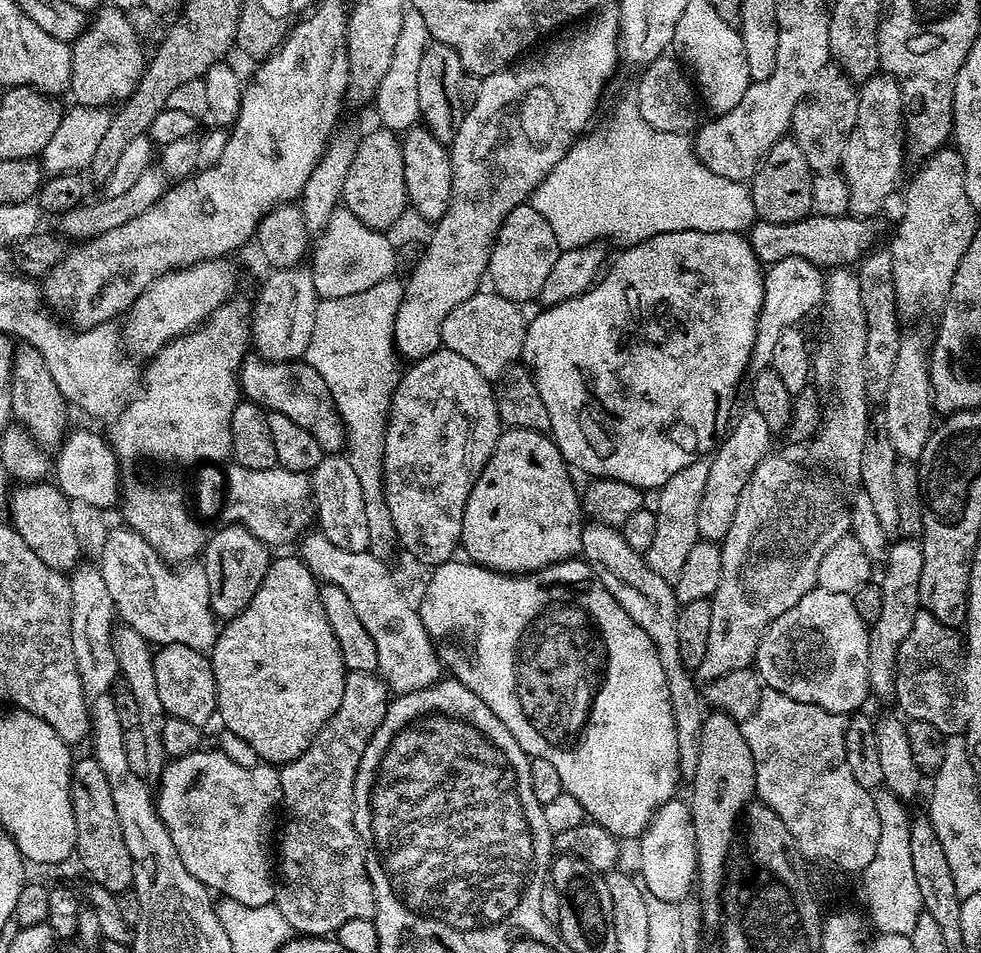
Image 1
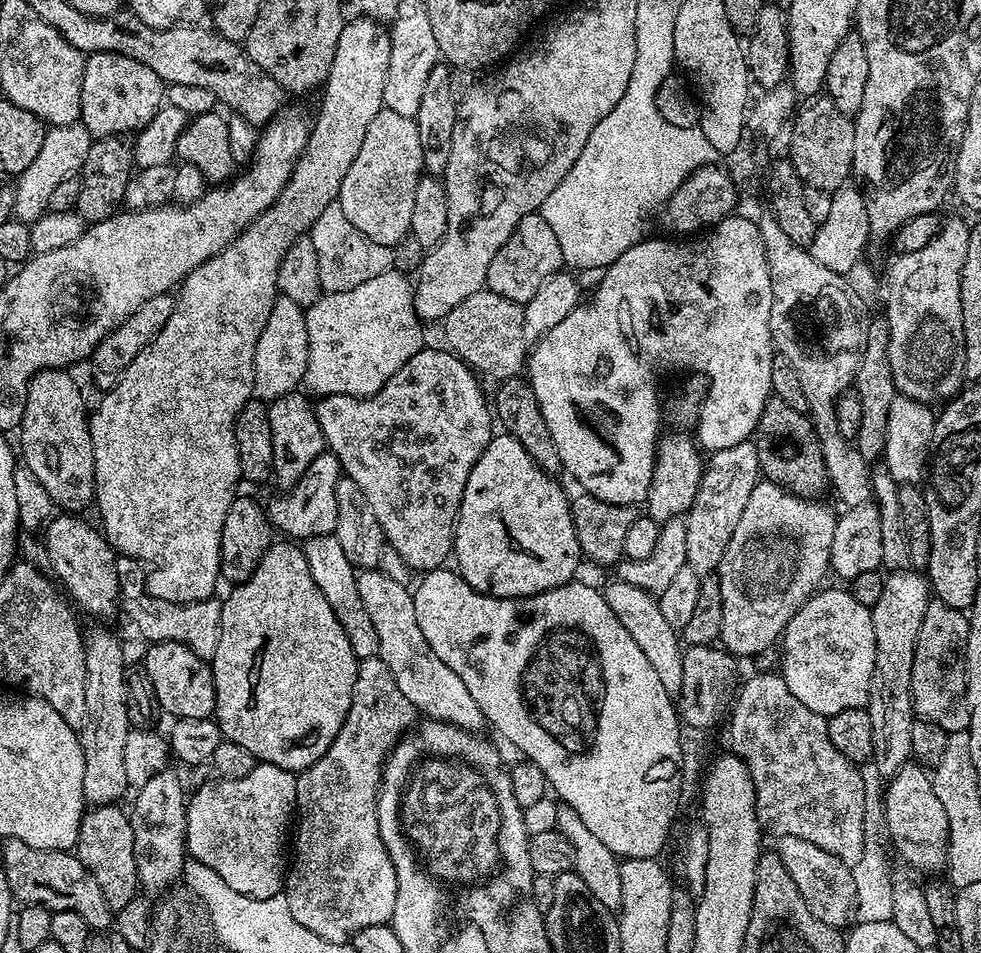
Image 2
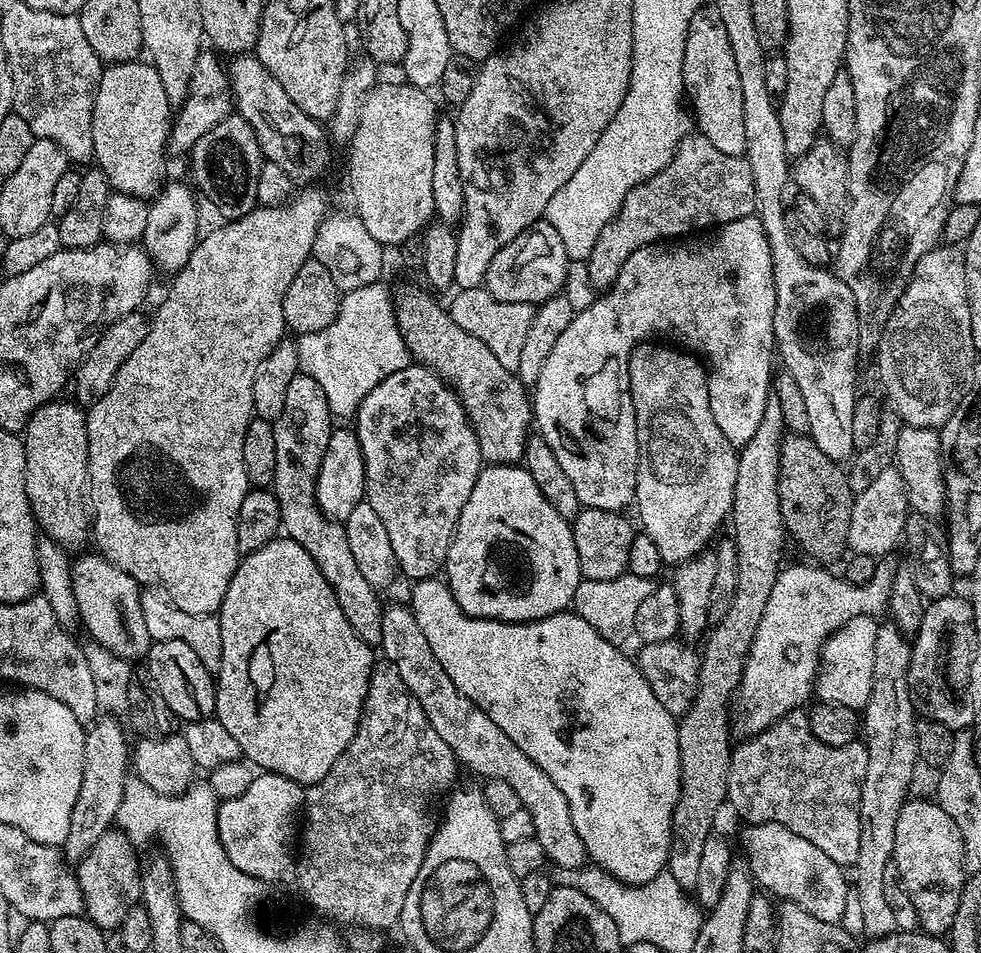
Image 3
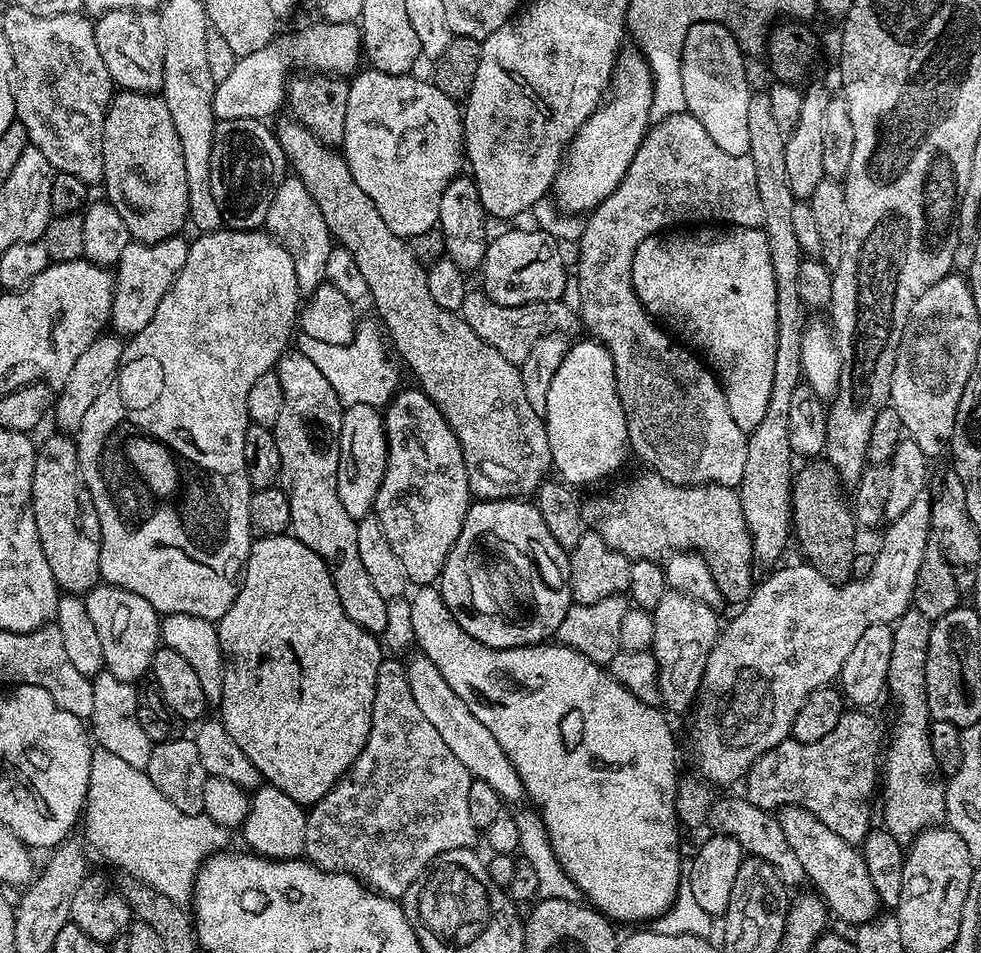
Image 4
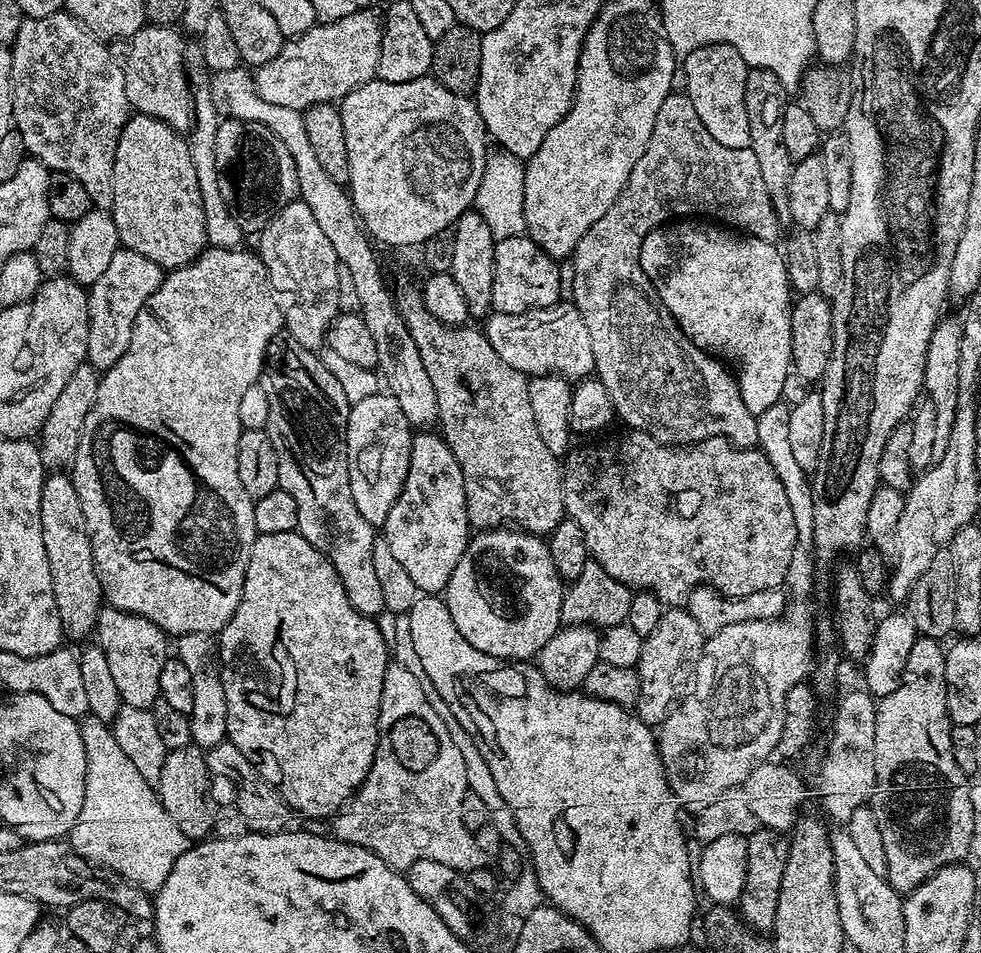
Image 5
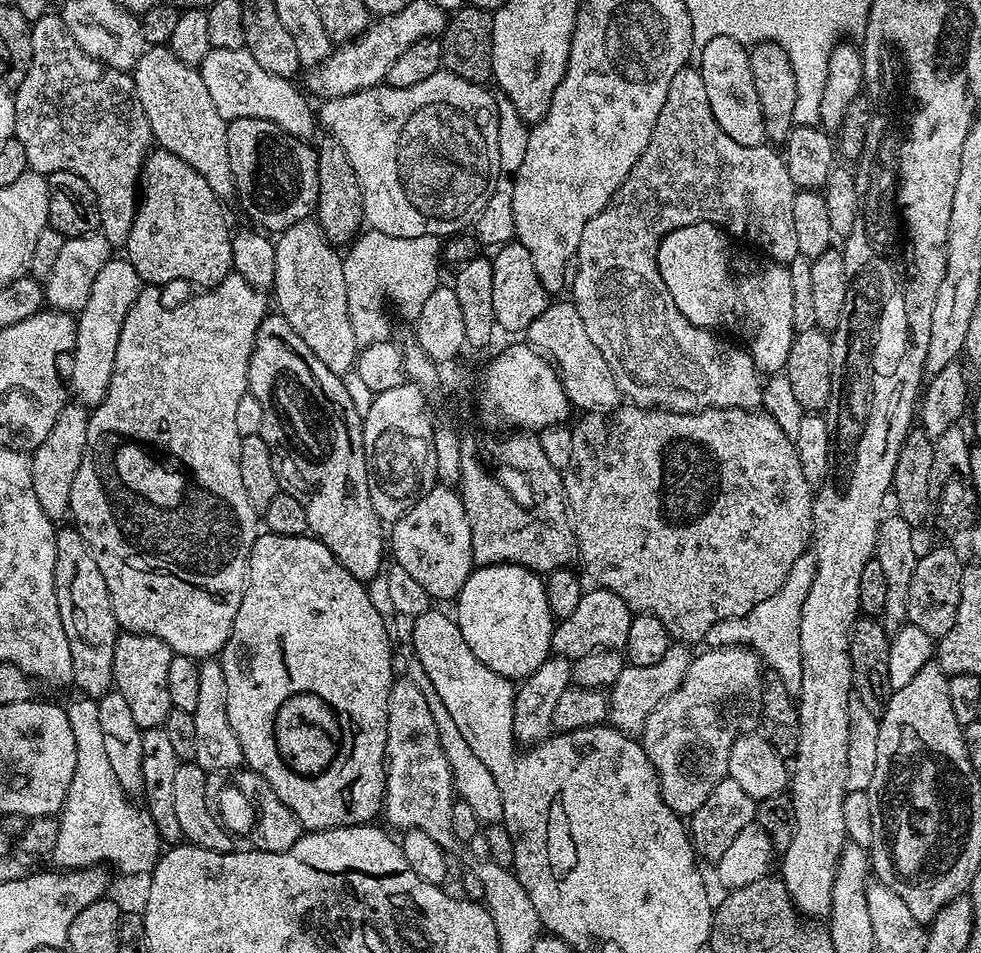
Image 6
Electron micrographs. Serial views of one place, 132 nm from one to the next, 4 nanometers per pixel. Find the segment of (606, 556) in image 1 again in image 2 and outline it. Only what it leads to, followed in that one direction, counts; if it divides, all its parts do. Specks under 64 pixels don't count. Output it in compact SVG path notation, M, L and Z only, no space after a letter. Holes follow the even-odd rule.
M619 578L613 579L613 581L609 588L603 589L610 610L614 610L618 622L622 622L622 626L626 626L630 638L634 638L634 642L638 642L642 654L646 654L646 658L650 661L651 668L657 672L658 678L662 678L662 686L666 686L668 692L679 693L682 686L684 648L681 637L678 635L678 629L670 626L670 622L666 622L666 617L660 609L659 599L653 593L642 590L638 586L630 586L630 582Z

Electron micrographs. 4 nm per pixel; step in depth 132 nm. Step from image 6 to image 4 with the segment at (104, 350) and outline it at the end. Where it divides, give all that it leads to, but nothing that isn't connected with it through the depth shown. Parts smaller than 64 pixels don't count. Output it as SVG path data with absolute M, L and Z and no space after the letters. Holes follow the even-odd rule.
M183 235L171 236L157 244L129 242L126 250L122 250L122 258L114 266L114 302L110 328L113 333L124 338L136 336L154 318L154 310L158 310L158 302L166 298L166 290L178 278L182 266L186 266L186 254L189 241Z

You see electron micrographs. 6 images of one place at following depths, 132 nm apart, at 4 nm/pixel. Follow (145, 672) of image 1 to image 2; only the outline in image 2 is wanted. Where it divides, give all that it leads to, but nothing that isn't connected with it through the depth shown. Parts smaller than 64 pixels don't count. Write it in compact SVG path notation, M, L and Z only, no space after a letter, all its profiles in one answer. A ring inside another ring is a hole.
M163 768L161 772L154 774L154 778L150 778L150 782L146 782L146 786L135 789L133 796L136 797L132 800L132 808L130 807L130 819L134 830L134 858L138 866L140 888L149 897L159 897L167 893L184 875L188 847L188 800L186 792L184 796L183 786L180 785L180 776L174 768Z

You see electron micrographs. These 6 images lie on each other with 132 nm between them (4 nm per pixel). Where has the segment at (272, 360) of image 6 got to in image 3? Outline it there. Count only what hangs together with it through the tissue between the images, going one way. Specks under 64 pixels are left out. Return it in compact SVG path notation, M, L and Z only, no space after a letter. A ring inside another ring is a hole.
M297 374L290 381L286 390L286 406L282 406L282 414L278 414L272 426L278 466L274 466L270 488L278 498L280 523L287 539L298 542L298 546L302 546L302 550L314 558L318 570L322 570L322 578L330 582L334 598L338 598L338 606L342 606L342 614L346 614L346 622L354 626L354 634L358 634L362 642L378 646L382 642L381 593L370 586L362 570L358 570L358 562L354 562L354 553L350 551L350 541L346 539L343 523L326 518L316 501L318 470L334 427L328 396L326 389L318 386L318 382L309 376Z

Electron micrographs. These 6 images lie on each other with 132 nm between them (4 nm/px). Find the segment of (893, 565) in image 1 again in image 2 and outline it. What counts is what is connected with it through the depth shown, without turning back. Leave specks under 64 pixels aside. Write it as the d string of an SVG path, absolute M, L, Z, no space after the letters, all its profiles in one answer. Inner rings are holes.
M916 570L888 572L884 576L882 595L871 609L876 657L867 710L870 714L870 726L874 726L872 760L884 778L895 776L900 768L913 759L910 734L914 713L910 678L918 630L922 630L922 617L926 614L929 599L927 575Z

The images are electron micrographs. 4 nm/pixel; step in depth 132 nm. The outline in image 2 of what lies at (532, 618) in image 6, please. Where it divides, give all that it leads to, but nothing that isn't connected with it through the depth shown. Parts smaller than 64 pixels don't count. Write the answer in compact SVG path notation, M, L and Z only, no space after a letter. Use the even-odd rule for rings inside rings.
M493 438L484 455L478 458L474 470L470 470L456 519L454 568L476 592L522 600L569 583L573 579L572 568L582 564L582 553L572 531L572 506L566 500L564 504L563 490L556 488L552 481L555 479L550 478L549 473L541 472L537 464L525 456L522 442L503 439Z

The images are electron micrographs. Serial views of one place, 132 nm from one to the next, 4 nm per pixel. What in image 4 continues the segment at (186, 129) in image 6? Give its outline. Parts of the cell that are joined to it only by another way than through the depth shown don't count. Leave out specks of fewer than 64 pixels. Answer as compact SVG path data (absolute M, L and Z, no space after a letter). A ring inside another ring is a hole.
M127 8L110 10L95 17L92 29L94 42L98 42L98 54L110 70L110 78L117 89L126 92L160 92L162 86L162 58L164 39L159 15L155 11L143 12Z

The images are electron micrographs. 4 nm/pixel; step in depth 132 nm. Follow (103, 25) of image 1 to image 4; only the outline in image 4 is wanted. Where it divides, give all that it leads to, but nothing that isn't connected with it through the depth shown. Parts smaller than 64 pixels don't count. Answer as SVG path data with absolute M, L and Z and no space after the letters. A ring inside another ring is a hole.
M117 91L113 95L110 106L104 113L104 137L102 138L102 154L104 155L104 178L102 189L106 195L107 203L118 210L122 222L126 222L126 230L133 241L142 244L157 244L169 240L171 236L181 235L188 224L188 194L186 192L186 162L182 159L182 142L178 142L178 134L174 130L174 122L170 119L170 109L167 108L163 95L150 92Z

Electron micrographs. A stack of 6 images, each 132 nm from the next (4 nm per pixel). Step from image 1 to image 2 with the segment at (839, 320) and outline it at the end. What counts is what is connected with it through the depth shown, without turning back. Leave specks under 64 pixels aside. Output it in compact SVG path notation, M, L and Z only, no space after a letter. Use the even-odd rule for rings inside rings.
M763 478L756 481L754 490L750 490L750 498L746 506L742 506L742 518L738 518L738 527L730 538L730 546L726 546L726 554L722 554L720 567L714 573L714 579L722 590L719 643L725 652L743 658L766 651L775 640L777 643L783 637L784 627L793 614L825 583L824 575L830 572L830 546L834 542L834 526L838 516L824 502L820 498L796 496Z

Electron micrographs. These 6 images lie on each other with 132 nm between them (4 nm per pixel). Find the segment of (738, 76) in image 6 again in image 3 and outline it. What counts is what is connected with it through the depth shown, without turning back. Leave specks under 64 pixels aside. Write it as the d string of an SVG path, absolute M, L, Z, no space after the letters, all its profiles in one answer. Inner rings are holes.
M711 6L697 10L694 18L690 18L686 50L682 54L682 62L678 65L682 77L682 88L688 91L688 100L692 103L691 115L699 135L710 138L710 143L722 154L744 156L746 150L746 125L742 115L742 86L738 79L738 70L734 63L734 53L730 51L730 37L726 35L726 25L722 23L722 14Z

